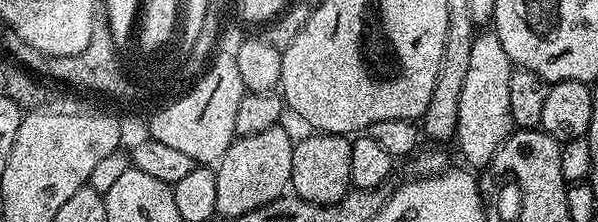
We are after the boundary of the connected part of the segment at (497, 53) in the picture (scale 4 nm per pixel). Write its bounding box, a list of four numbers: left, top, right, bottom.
[455,32,515,168]

